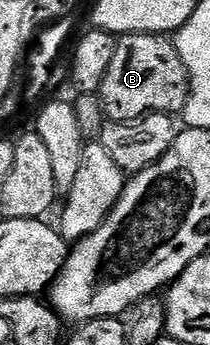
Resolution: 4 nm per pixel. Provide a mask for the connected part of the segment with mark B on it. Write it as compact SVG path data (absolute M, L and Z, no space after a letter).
M125 33L115 42L113 60L98 91L108 122L137 121L150 113L179 115L187 108L191 81L174 40L161 33Z

